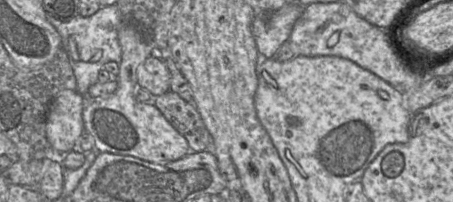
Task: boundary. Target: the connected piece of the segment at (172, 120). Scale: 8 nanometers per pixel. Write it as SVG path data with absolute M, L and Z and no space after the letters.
M169 90L168 92L156 96L154 104L166 118L166 120L181 134L183 135L193 152L212 151L213 140L211 134L206 128L199 112L197 111L193 102L187 102L182 99L178 94Z

